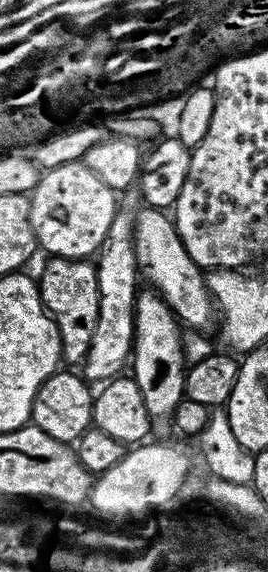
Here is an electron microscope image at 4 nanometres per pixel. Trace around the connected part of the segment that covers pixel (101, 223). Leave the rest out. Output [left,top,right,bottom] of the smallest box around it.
[30,159,118,259]

